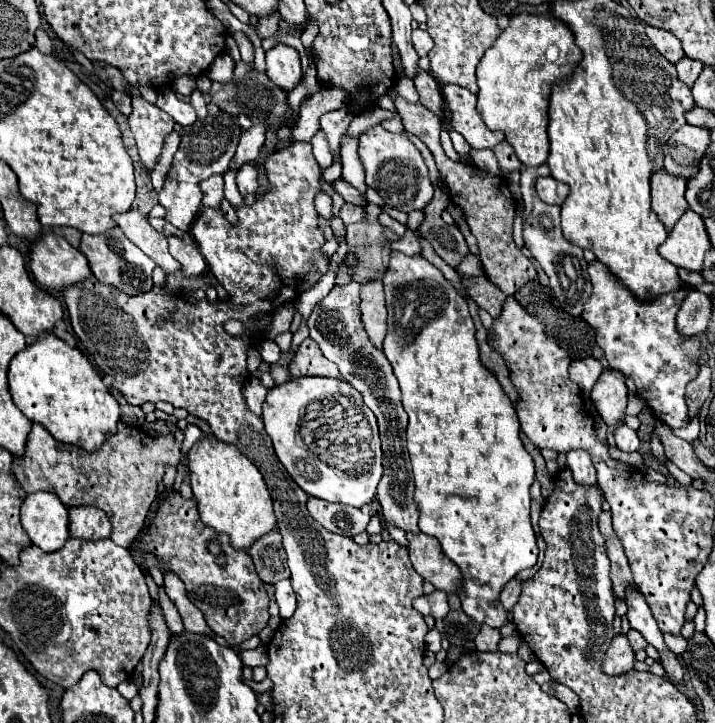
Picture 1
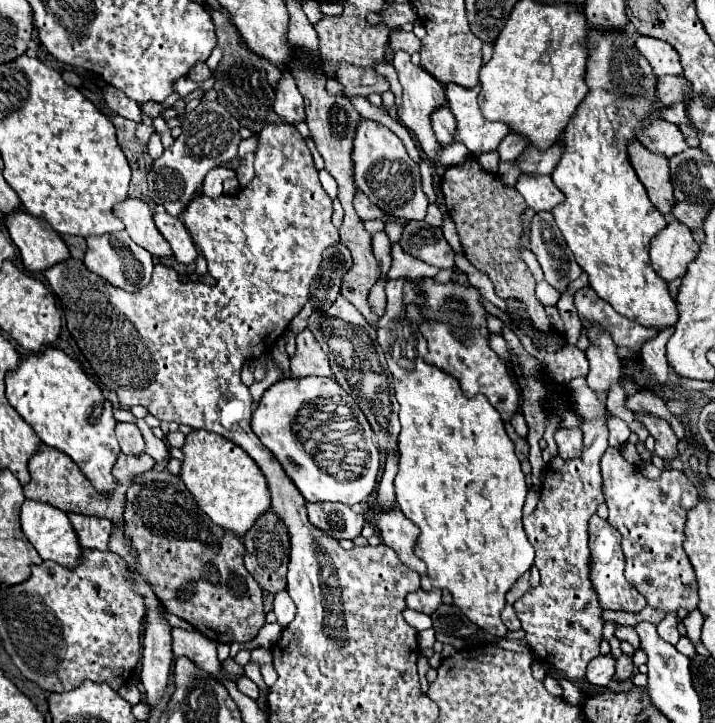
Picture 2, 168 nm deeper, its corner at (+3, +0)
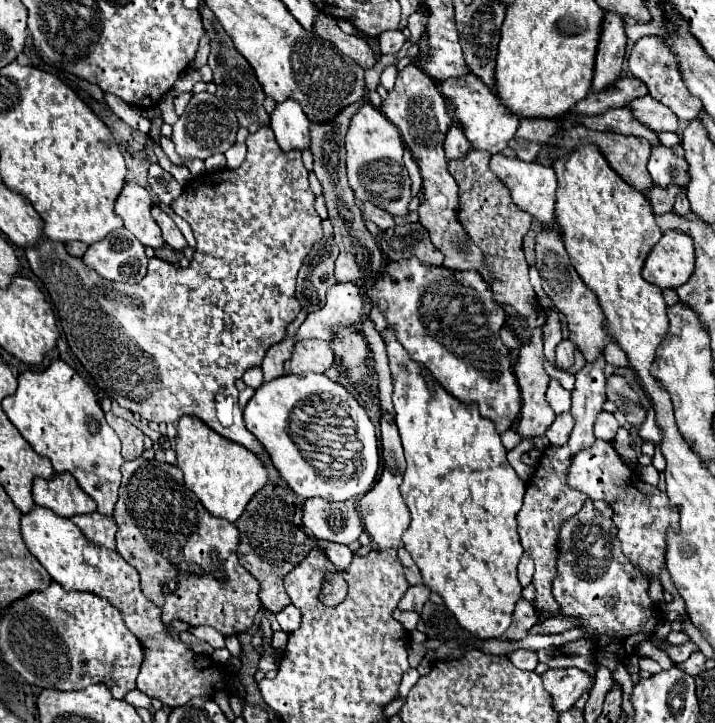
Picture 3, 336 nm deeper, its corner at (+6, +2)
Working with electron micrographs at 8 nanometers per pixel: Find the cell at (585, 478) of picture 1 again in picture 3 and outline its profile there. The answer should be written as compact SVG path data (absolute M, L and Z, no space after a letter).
M563 413L555 417L545 435L551 441L551 445L565 445L569 441L571 429L573 429L573 417L569 417L569 413Z

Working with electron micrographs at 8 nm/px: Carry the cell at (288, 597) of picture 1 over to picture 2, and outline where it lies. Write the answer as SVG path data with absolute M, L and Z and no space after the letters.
M280 591L274 597L274 613L278 617L280 627L286 627L288 623L292 623L294 615L296 615L296 605L294 605L294 601L290 599L290 595L286 591Z

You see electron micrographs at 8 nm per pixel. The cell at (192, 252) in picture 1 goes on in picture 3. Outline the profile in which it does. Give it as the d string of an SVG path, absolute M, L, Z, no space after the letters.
M157 205L153 207L151 213L153 213L153 219L157 221L157 225L159 225L161 231L163 231L165 243L167 243L169 247L173 247L175 251L183 251L183 249L187 247L187 241L185 241L183 233L177 229L177 225L173 223L173 219L171 219L169 215L165 215Z

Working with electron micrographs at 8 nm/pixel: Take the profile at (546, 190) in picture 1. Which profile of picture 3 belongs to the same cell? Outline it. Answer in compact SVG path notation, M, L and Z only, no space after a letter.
M493 155L491 161L489 161L489 167L509 187L513 201L523 211L527 211L529 215L533 215L543 225L549 225L551 223L553 209L555 209L555 193L557 193L557 177L555 177L555 173L553 173L551 167L539 165L535 161L533 163L523 163L519 159L507 159L503 155Z

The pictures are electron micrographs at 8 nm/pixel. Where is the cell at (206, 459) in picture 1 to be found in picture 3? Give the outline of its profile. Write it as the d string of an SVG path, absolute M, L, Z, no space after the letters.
M185 415L177 423L177 467L185 475L185 485L199 497L203 507L219 519L235 523L245 511L251 497L261 491L267 483L267 469L249 449L233 443L213 429L209 429L201 419Z

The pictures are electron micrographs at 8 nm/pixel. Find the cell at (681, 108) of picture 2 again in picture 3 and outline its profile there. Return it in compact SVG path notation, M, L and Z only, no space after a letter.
M651 95L635 99L633 103L629 103L629 107L633 109L633 113L639 121L645 121L645 125L649 125L657 133L663 133L663 131L673 131L675 133L679 129L677 115L671 113L665 105L661 105Z

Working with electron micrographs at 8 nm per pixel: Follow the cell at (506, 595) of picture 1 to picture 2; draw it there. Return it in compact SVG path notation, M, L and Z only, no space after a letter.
M526 571L516 583L514 583L514 587L508 591L508 595L506 595L506 601L512 605L514 601L518 601L526 591L530 589L530 571Z

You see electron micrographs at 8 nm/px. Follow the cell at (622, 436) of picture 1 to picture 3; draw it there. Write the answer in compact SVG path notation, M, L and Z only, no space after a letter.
M601 411L597 417L597 425L595 425L595 437L603 441L613 441L617 435L617 429L619 429L619 423L613 417L613 413Z

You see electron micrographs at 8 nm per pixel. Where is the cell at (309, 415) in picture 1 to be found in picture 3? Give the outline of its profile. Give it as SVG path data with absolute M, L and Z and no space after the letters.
M283 375L263 383L243 409L247 429L267 449L275 469L301 497L347 501L367 493L379 471L375 427L357 399L325 375Z

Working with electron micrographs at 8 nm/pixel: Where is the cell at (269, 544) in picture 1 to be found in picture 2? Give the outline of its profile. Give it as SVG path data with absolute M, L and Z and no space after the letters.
M268 509L264 515L256 519L252 529L244 535L244 545L246 545L246 555L244 555L244 565L250 571L250 575L260 583L260 587L272 595L280 593L286 589L286 567L290 561L290 535L284 523L280 523L280 517L274 515L272 509Z

